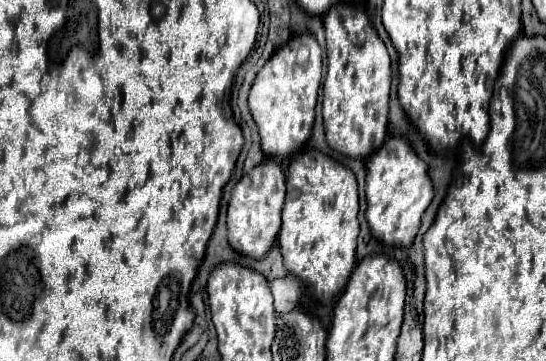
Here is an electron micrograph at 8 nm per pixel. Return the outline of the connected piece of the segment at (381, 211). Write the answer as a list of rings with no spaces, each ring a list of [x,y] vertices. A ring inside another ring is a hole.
[[[389,136],[385,144],[367,160],[367,212],[371,234],[389,246],[411,246],[423,212],[433,200],[433,186],[427,176],[427,164],[415,154],[411,144],[401,136]]]

